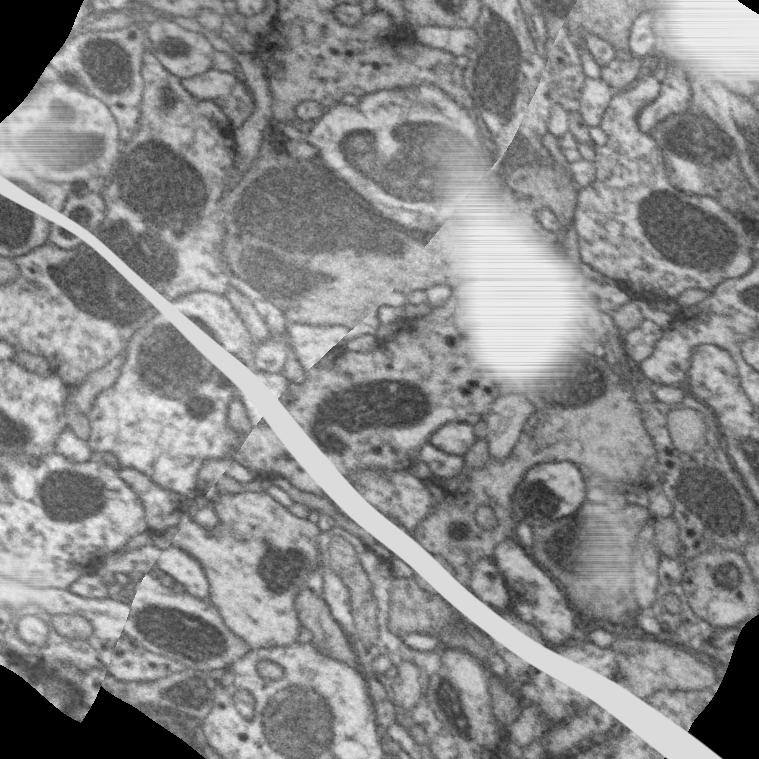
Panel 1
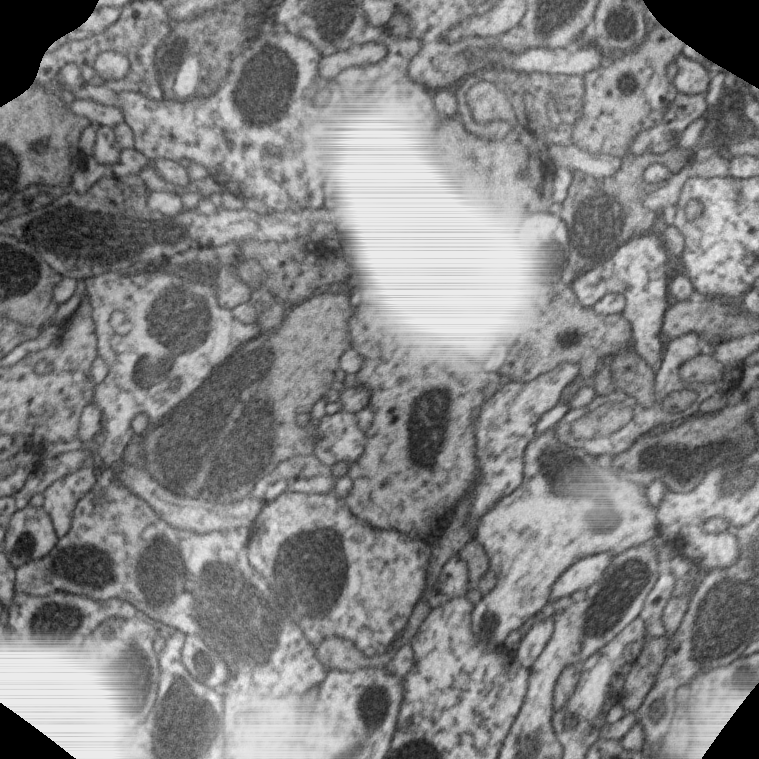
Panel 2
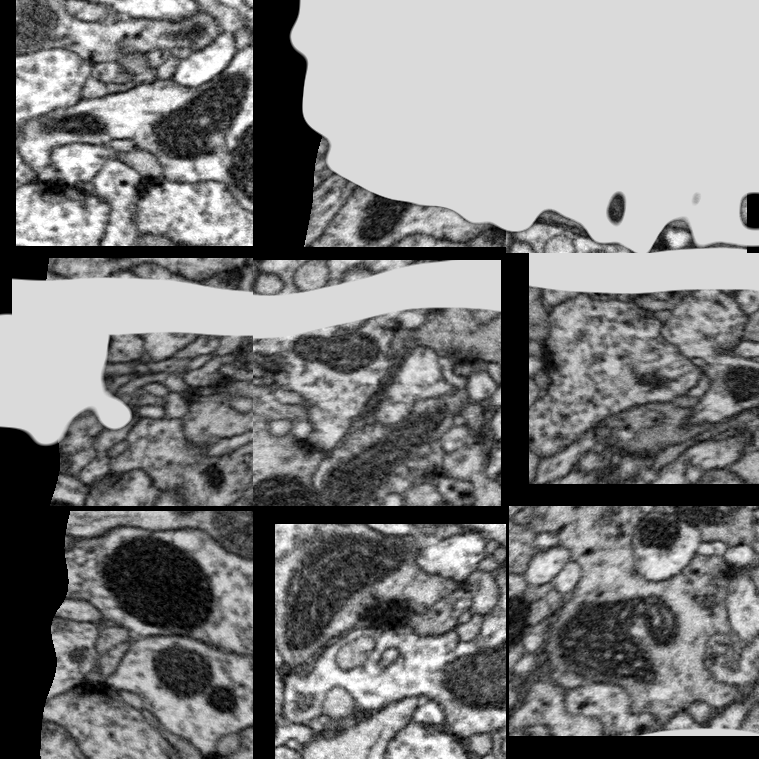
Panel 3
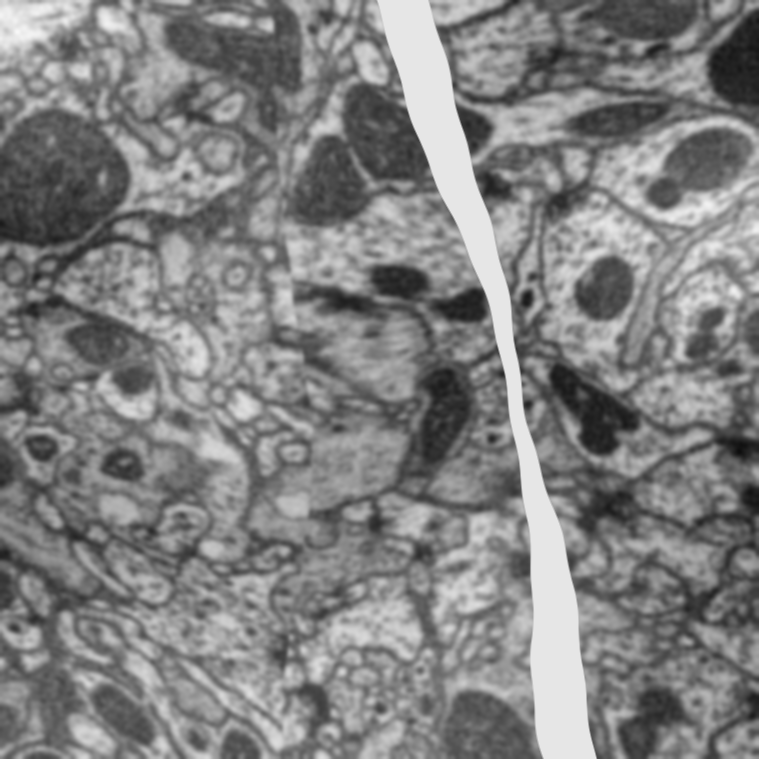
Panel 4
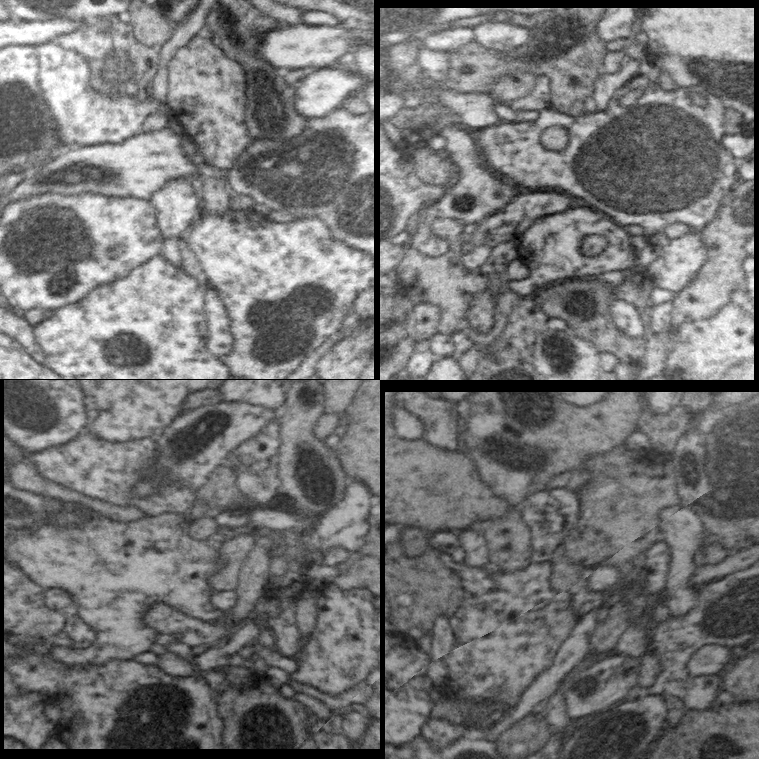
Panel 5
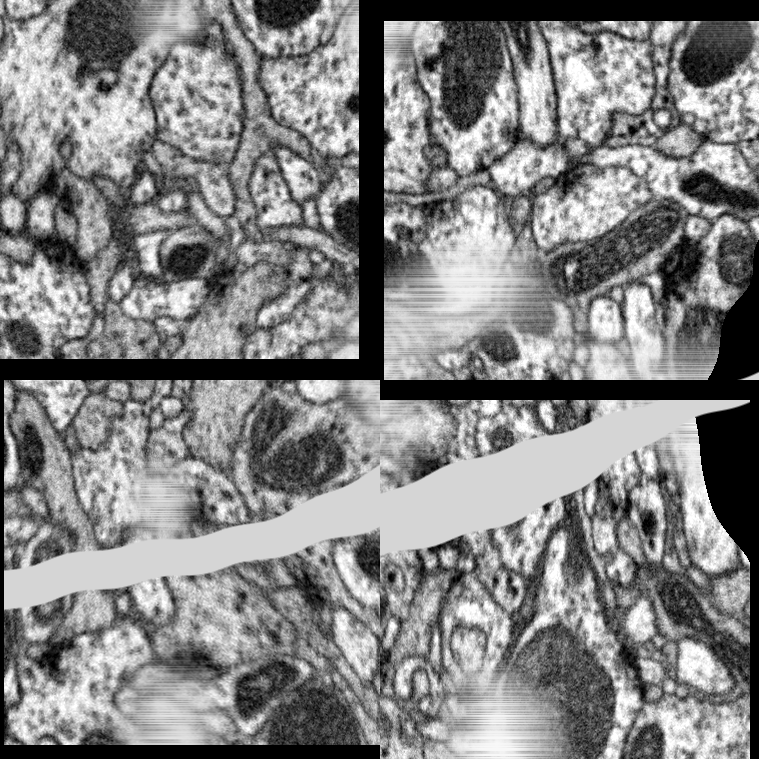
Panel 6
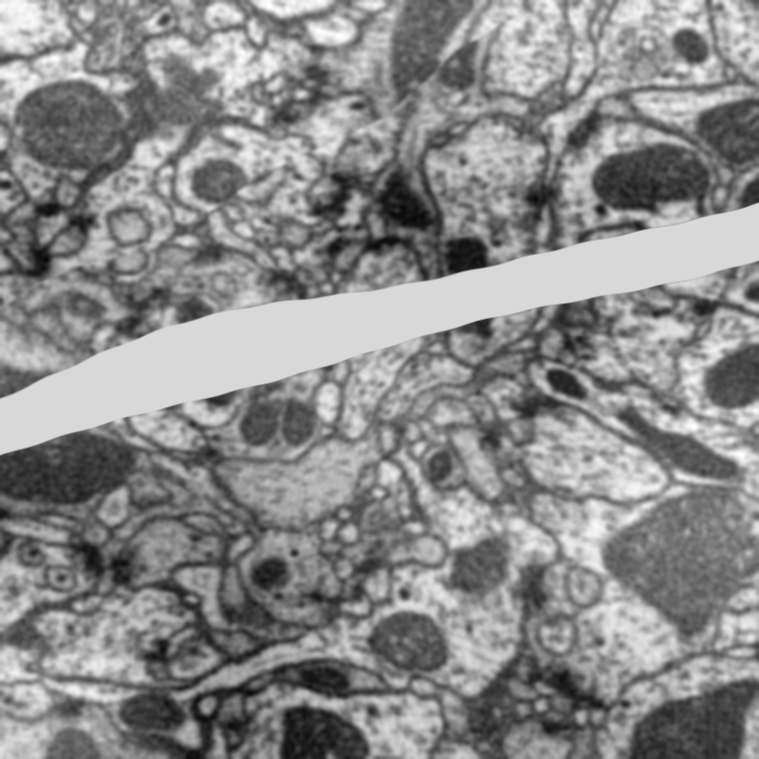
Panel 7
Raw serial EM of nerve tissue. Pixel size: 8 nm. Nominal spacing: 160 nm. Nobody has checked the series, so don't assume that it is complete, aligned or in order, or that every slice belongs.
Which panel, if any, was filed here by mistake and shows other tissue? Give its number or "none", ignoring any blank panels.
none

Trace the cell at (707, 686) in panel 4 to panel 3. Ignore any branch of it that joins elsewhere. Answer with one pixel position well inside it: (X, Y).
(211, 484)

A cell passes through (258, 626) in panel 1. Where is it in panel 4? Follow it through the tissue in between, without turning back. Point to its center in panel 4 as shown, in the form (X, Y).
(357, 136)

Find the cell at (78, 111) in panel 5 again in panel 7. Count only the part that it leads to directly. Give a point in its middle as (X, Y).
(675, 16)

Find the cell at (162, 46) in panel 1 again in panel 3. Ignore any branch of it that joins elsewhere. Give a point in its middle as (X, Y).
(116, 345)

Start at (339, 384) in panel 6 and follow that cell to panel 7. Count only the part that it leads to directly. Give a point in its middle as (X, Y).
(327, 398)

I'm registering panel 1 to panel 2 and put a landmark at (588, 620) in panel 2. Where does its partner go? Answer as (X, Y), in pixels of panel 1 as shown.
(146, 606)

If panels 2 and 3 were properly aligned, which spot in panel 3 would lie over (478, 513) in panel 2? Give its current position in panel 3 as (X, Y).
(179, 194)

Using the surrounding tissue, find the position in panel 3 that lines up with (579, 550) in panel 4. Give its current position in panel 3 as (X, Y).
(255, 344)

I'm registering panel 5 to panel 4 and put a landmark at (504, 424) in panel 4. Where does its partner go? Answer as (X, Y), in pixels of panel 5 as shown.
(250, 459)

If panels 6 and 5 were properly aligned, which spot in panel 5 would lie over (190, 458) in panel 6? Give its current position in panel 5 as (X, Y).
(520, 533)

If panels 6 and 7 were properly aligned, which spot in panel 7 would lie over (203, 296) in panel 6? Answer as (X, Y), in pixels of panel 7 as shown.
(399, 456)

